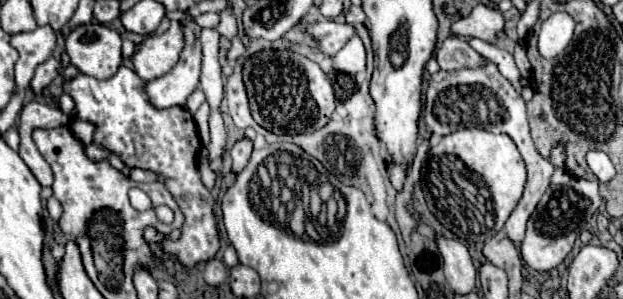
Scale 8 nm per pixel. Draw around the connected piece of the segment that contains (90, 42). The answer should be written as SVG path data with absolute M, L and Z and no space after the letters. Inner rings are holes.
M89 22L71 30L65 40L71 64L87 76L105 80L121 66L121 36L101 22Z

